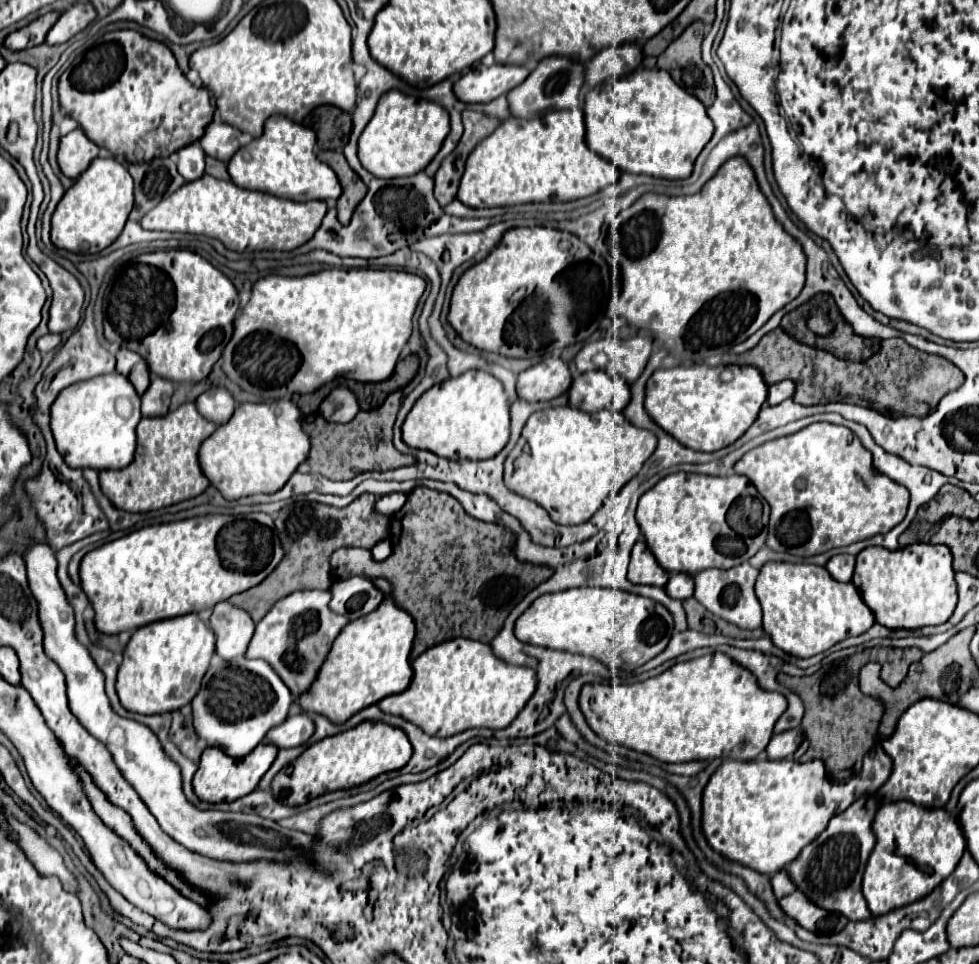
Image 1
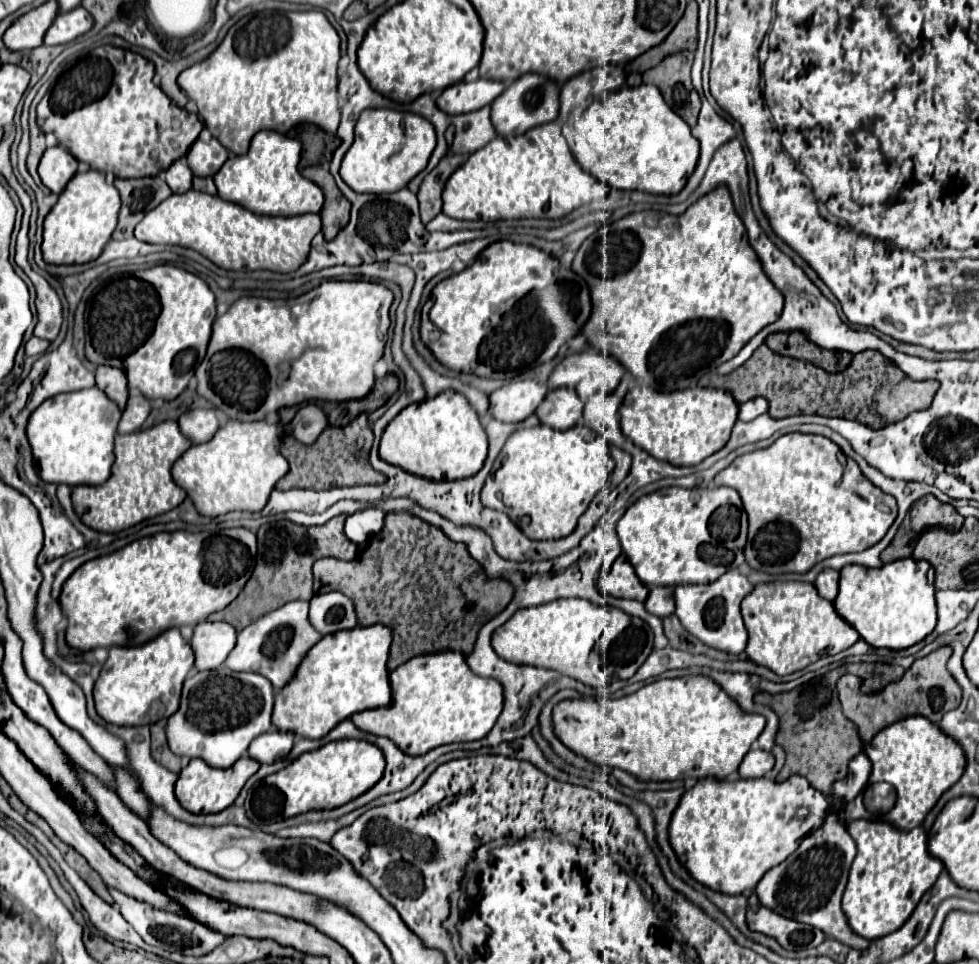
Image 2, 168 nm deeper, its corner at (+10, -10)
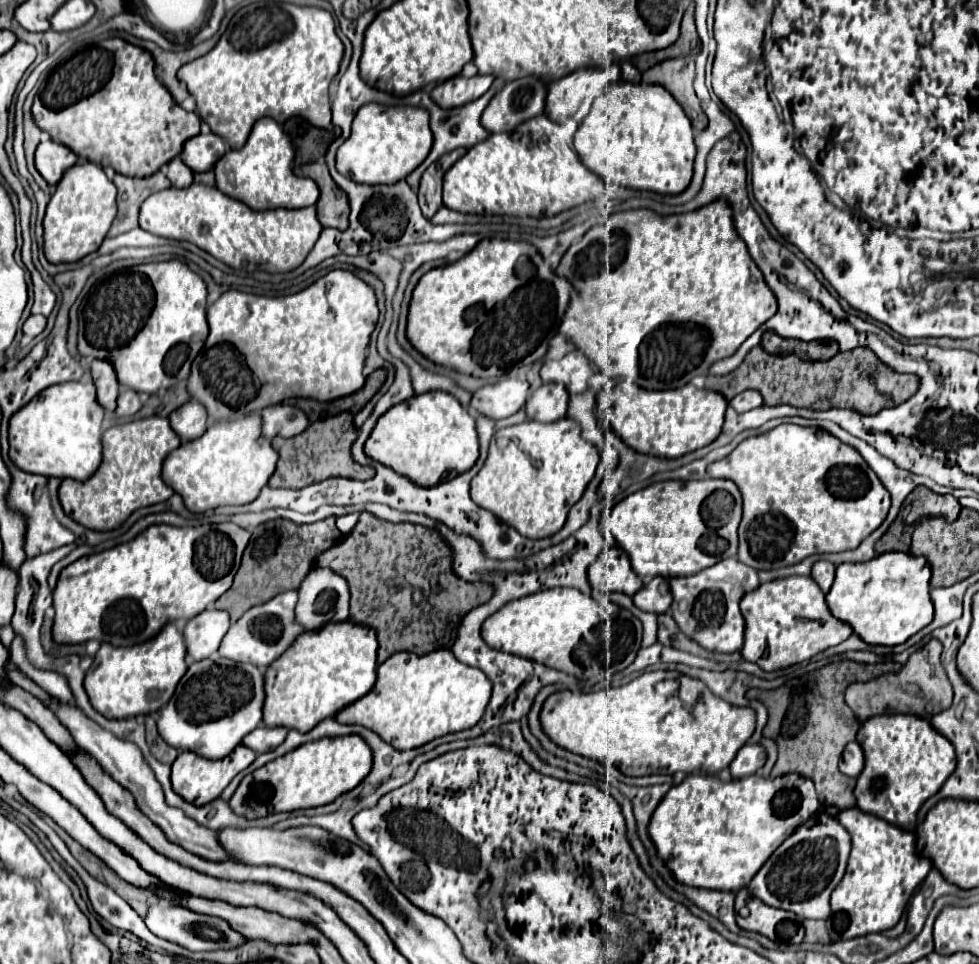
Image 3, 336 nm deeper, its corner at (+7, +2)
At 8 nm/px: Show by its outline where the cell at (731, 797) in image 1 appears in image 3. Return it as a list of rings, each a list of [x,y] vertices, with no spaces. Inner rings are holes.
[[[689,774],[681,784],[675,784],[657,806],[649,834],[657,846],[657,852],[671,868],[675,878],[687,886],[713,888],[713,890],[739,890],[751,882],[757,870],[767,862],[777,846],[787,840],[811,812],[819,810],[819,800],[813,780],[799,774],[785,774],[779,778],[747,776],[741,780],[723,782],[719,776]]]

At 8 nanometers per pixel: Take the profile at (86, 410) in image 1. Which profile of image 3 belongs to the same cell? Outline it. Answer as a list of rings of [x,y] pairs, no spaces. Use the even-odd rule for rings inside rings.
[[[69,382],[45,388],[9,422],[9,456],[25,472],[55,478],[89,480],[101,466],[101,422],[105,410],[97,402],[95,384]]]

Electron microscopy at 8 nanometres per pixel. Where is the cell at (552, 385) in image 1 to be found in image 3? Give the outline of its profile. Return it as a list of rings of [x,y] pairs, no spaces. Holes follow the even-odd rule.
[[[503,378],[495,384],[487,384],[473,394],[471,406],[489,418],[507,418],[521,410],[531,394],[527,380]]]

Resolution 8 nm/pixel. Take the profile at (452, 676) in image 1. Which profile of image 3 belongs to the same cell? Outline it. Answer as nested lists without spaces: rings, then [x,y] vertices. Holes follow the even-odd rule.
[[[437,650],[425,656],[397,652],[377,668],[377,682],[361,700],[337,712],[341,724],[361,724],[377,732],[397,750],[419,748],[449,732],[473,728],[489,704],[493,684],[475,666],[455,660],[451,650]]]

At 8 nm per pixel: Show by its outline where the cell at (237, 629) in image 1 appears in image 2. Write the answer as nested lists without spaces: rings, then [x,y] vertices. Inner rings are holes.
[[[200,622],[194,628],[190,646],[194,648],[196,670],[218,668],[236,644],[236,630],[226,622]]]

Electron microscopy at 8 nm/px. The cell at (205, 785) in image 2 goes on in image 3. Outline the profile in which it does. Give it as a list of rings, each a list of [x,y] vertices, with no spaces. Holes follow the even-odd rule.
[[[239,744],[229,756],[221,758],[221,760],[209,760],[203,758],[195,752],[181,752],[179,758],[173,762],[171,766],[171,782],[173,782],[173,790],[187,802],[195,804],[195,806],[203,806],[209,804],[211,800],[219,798],[221,792],[225,790],[225,786],[247,766],[251,766],[251,762],[255,760],[255,754],[245,748],[243,744]]]

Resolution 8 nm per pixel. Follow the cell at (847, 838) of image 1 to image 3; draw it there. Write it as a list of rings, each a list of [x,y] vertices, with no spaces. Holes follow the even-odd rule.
[[[817,812],[801,828],[797,828],[797,832],[793,836],[789,836],[769,856],[769,860],[761,866],[761,870],[755,874],[755,878],[751,880],[751,884],[747,888],[749,888],[749,892],[753,896],[761,898],[765,904],[769,904],[773,908],[791,910],[799,918],[827,920],[831,916],[831,904],[829,904],[831,892],[837,888],[837,884],[841,882],[841,878],[845,874],[849,852],[851,852],[851,836],[849,836],[849,832],[845,832],[845,828],[841,828],[841,822],[835,820],[835,816],[831,816],[827,812]]]

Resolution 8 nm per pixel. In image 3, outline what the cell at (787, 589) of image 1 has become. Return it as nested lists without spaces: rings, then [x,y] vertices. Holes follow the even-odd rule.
[[[789,576],[765,582],[741,600],[745,618],[743,660],[759,664],[763,670],[779,670],[809,660],[825,648],[845,642],[853,628],[829,612],[825,594],[811,576]]]

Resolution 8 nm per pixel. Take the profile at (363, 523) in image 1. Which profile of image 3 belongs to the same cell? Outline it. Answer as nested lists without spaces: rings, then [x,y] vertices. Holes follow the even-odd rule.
[[[329,516],[313,524],[293,524],[291,520],[277,518],[259,524],[249,540],[249,546],[245,548],[243,562],[237,570],[233,586],[215,602],[215,608],[227,610],[231,614],[231,620],[237,622],[249,608],[271,600],[279,592],[297,590],[301,586],[301,580],[305,580],[313,568],[315,558],[321,552],[343,542],[343,534],[337,530],[335,520],[335,516]]]

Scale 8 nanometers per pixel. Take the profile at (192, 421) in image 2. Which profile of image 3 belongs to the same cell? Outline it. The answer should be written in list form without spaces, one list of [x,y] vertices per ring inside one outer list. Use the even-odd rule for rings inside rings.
[[[189,400],[187,404],[169,414],[171,428],[181,436],[183,442],[199,438],[207,430],[207,420],[209,414],[205,412],[205,406],[197,400]]]

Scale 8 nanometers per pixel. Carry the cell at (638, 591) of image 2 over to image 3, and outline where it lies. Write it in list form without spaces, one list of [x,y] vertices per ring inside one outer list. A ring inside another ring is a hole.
[[[607,546],[589,568],[589,582],[595,590],[605,594],[623,592],[633,596],[641,590],[641,578],[633,572],[629,556],[619,546]]]

